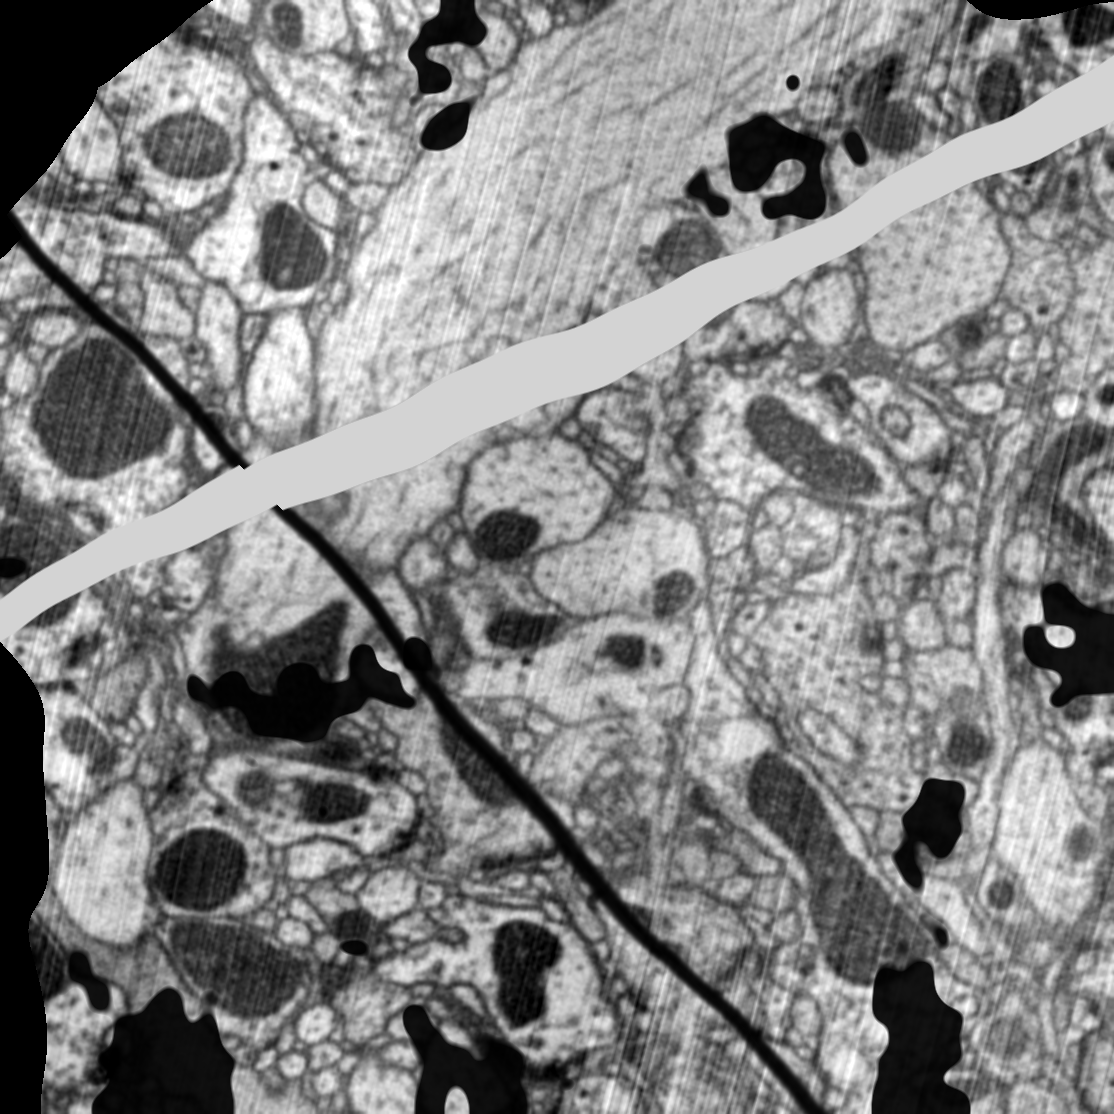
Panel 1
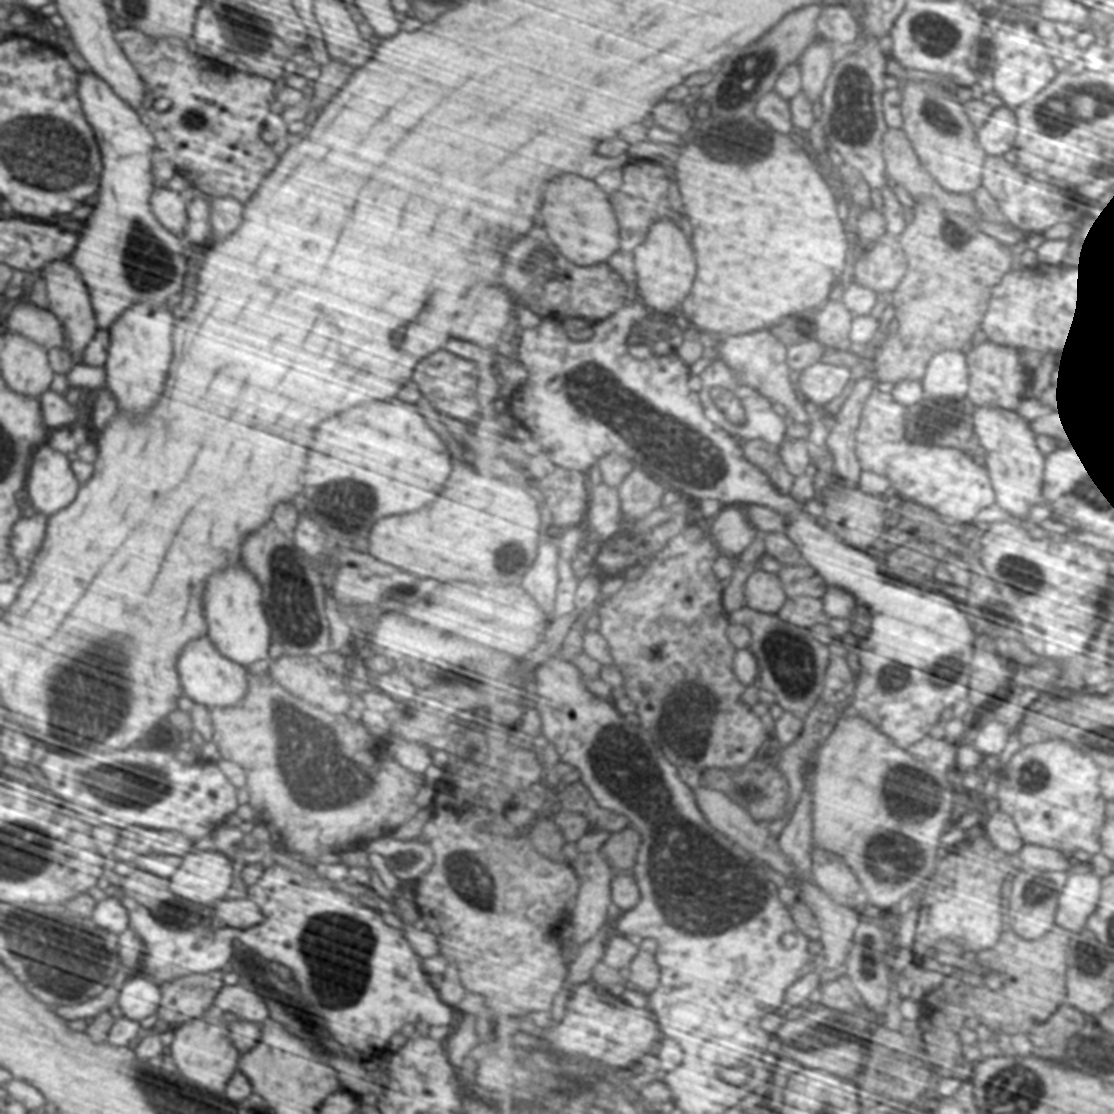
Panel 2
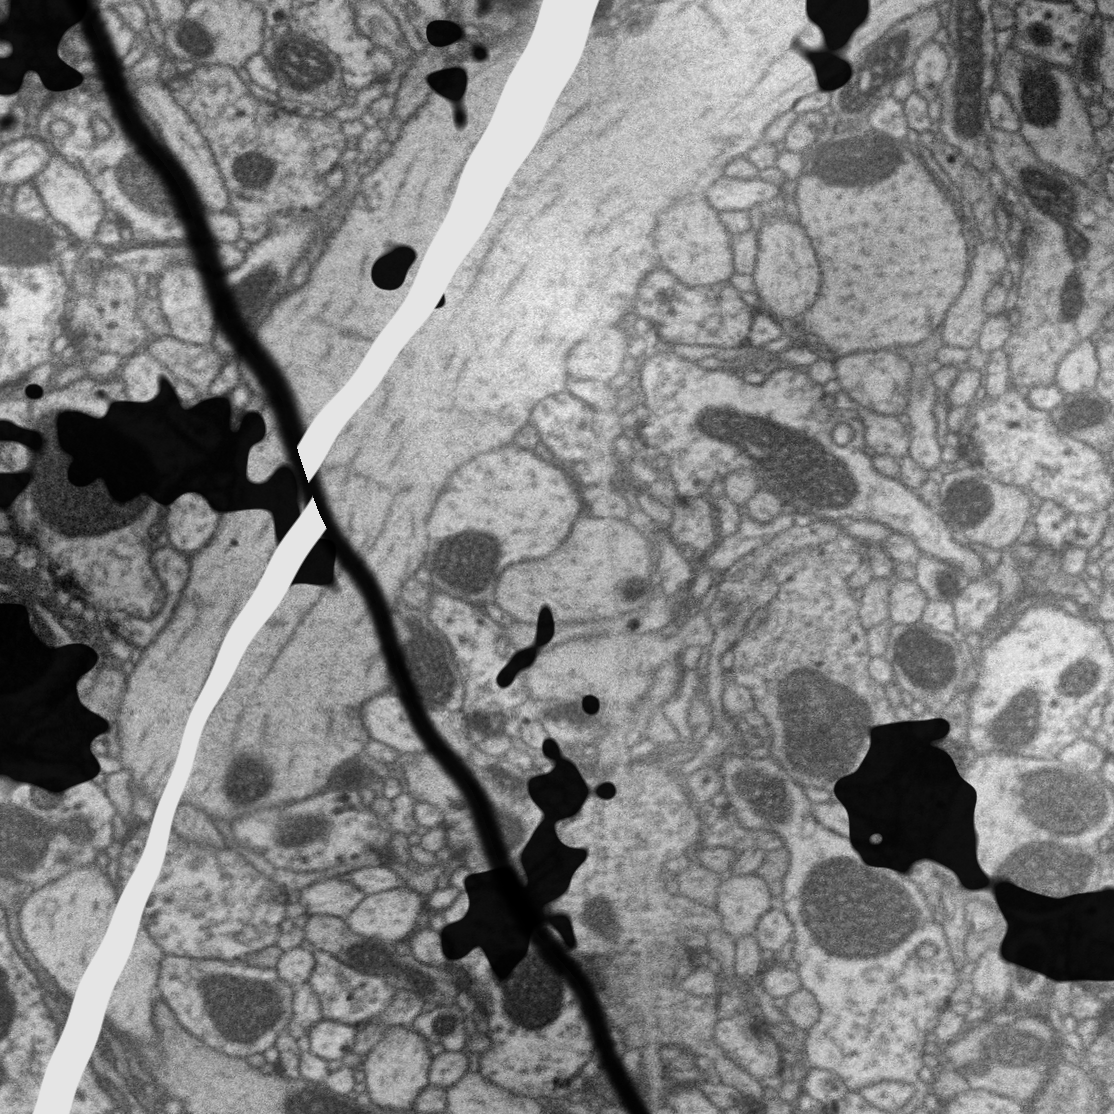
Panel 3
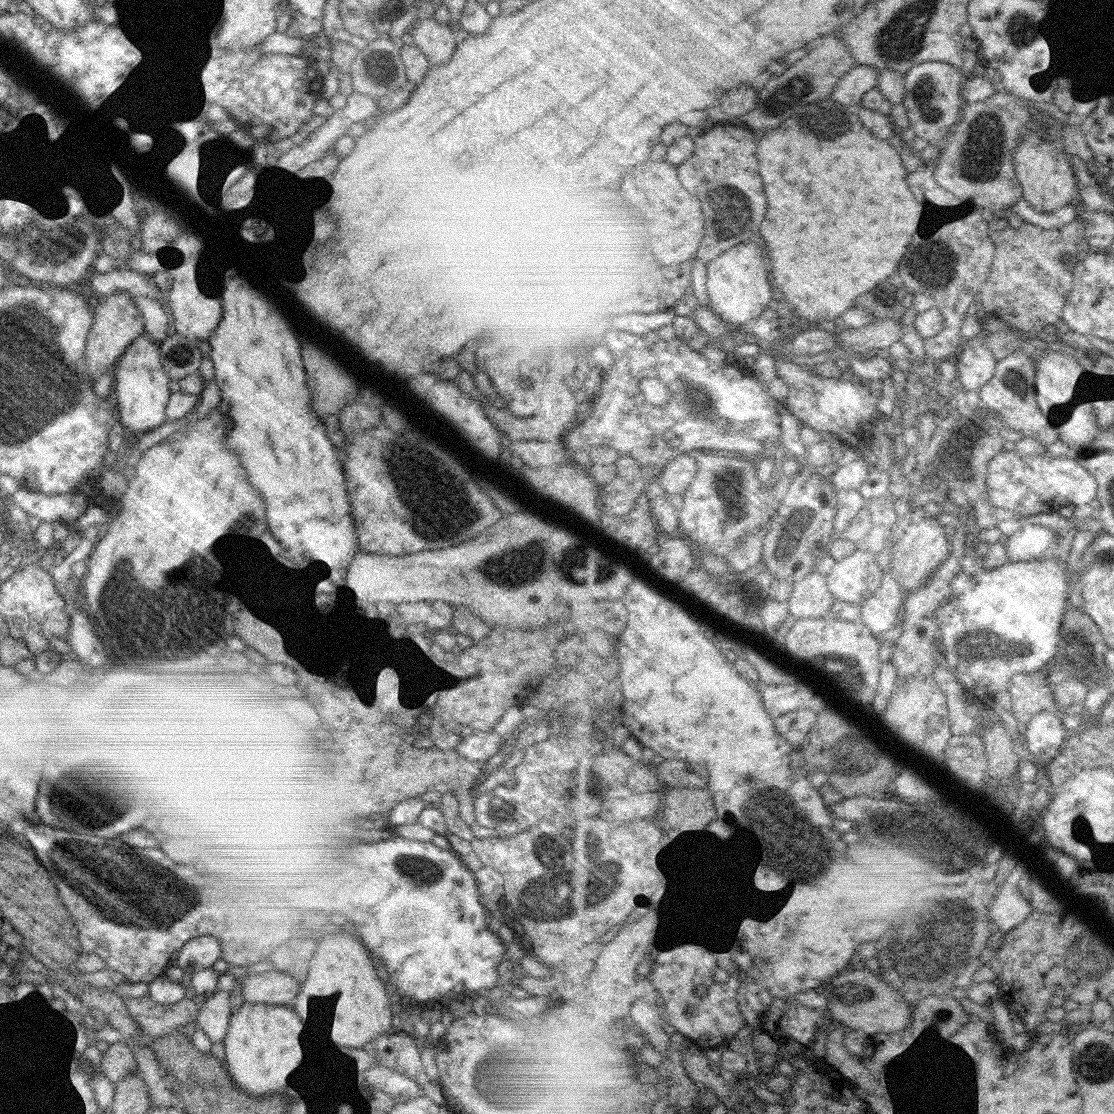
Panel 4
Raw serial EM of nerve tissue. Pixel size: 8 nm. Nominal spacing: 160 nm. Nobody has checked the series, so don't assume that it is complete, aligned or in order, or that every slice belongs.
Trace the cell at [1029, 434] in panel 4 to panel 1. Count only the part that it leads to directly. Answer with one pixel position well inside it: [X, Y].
[1110, 402]

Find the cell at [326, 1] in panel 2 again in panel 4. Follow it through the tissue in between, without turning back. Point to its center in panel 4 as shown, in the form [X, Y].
[435, 43]

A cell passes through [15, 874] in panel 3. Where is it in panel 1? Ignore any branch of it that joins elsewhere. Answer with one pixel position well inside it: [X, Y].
[64, 745]

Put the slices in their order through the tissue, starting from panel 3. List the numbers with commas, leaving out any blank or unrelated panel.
3, 2, 1, 4

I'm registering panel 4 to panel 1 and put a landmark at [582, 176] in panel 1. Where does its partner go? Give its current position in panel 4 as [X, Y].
[515, 162]

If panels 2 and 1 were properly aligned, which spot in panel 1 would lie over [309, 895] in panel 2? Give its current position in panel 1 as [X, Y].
[496, 910]

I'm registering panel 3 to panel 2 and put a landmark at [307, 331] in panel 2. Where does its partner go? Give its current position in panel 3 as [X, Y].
[409, 382]

